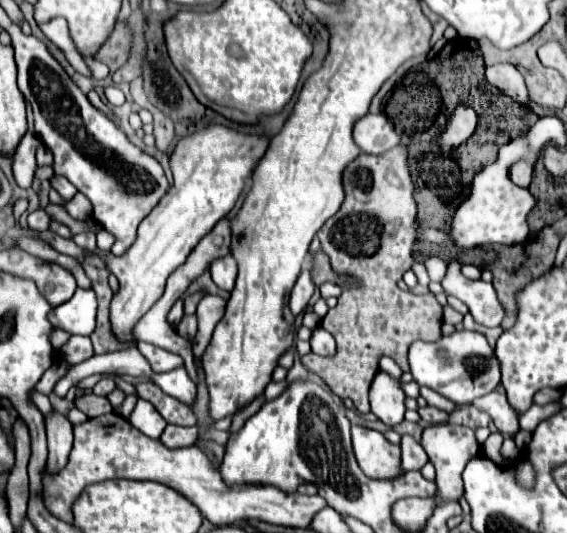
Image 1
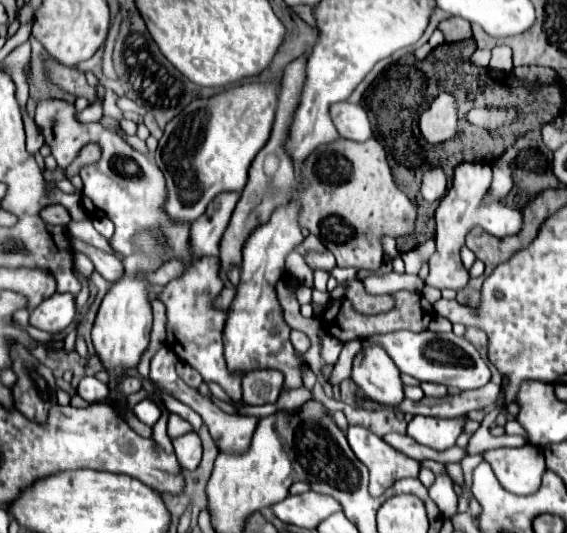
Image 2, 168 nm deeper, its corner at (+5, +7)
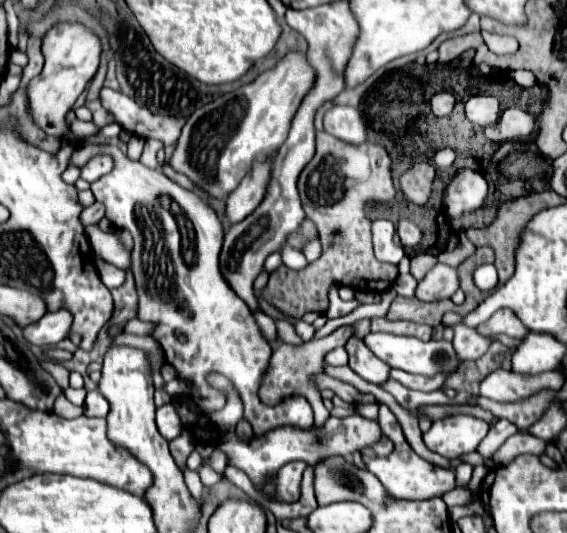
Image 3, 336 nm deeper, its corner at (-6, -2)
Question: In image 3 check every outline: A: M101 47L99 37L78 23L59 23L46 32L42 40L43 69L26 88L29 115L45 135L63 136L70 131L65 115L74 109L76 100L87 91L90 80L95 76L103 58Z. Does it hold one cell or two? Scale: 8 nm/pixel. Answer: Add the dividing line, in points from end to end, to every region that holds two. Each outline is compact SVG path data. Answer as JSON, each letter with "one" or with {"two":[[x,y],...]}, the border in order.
{"A":"one"}

